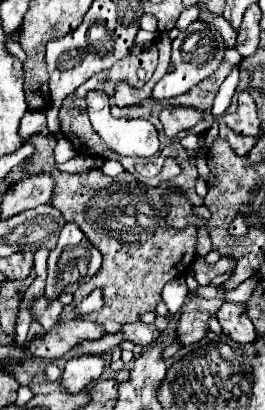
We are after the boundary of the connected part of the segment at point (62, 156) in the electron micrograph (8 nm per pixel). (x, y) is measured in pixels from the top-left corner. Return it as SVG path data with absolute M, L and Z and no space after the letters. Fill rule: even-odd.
M62 137L58 139L54 149L54 157L58 164L65 163L76 155L76 151L68 139Z

